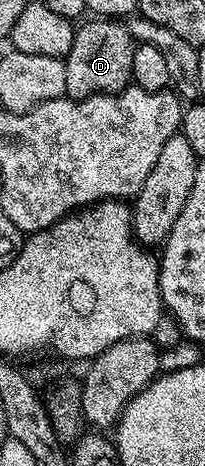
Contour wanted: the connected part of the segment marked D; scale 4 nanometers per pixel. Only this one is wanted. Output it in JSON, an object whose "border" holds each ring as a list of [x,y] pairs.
{"border":[[[91,17],[84,27],[80,26],[73,37],[73,49],[69,49],[66,57],[65,89],[68,99],[88,99],[91,95],[115,95],[124,91],[131,83],[131,70],[133,69],[133,53],[136,41],[128,31],[128,24],[116,21],[111,17]]]}

